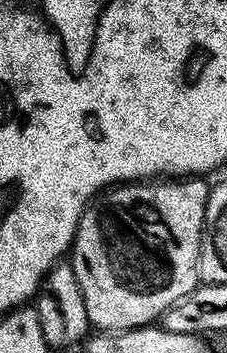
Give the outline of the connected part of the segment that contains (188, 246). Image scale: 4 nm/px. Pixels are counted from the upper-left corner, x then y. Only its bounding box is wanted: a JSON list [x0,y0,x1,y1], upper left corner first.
[71,176,210,332]

